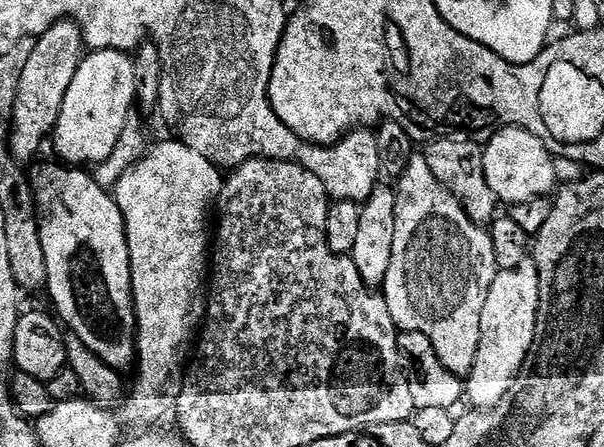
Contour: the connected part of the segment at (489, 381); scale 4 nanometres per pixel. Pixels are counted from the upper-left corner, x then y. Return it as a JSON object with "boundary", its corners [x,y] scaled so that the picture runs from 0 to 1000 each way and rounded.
{"boundary":[[[871,579],[853,604],[825,604],[816,624],[816,642],[810,642],[810,660],[803,669],[803,696],[796,696],[796,767],[790,776],[790,803],[783,830],[770,846],[770,888],[795,915],[815,915],[829,893],[836,893],[836,875],[849,859],[866,828],[873,799],[887,779],[886,734],[892,696],[892,624],[891,597],[879,579]]]}

